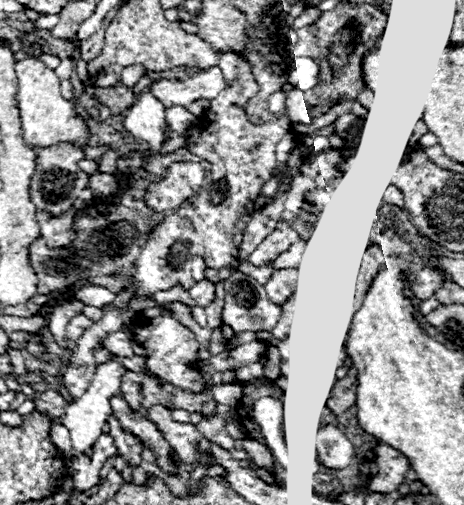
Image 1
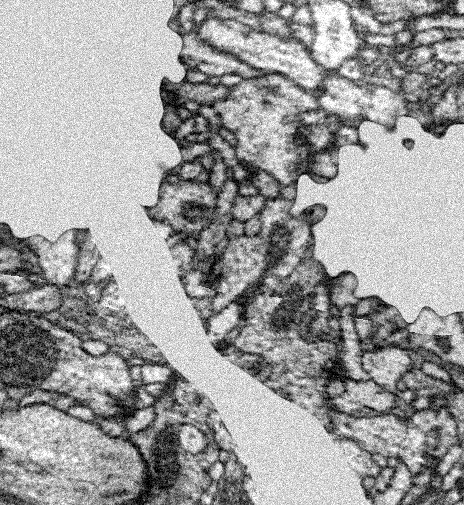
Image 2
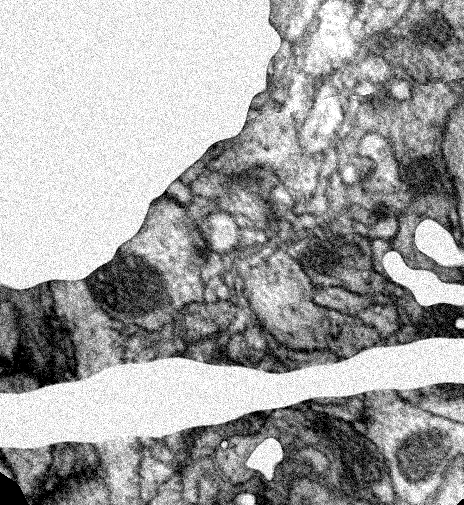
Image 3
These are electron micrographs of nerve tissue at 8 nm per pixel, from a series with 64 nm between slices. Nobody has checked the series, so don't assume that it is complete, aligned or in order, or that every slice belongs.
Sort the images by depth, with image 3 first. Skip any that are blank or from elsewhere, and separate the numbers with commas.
3, 2, 1

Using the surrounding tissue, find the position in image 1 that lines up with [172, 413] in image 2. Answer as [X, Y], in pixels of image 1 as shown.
[314, 104]

